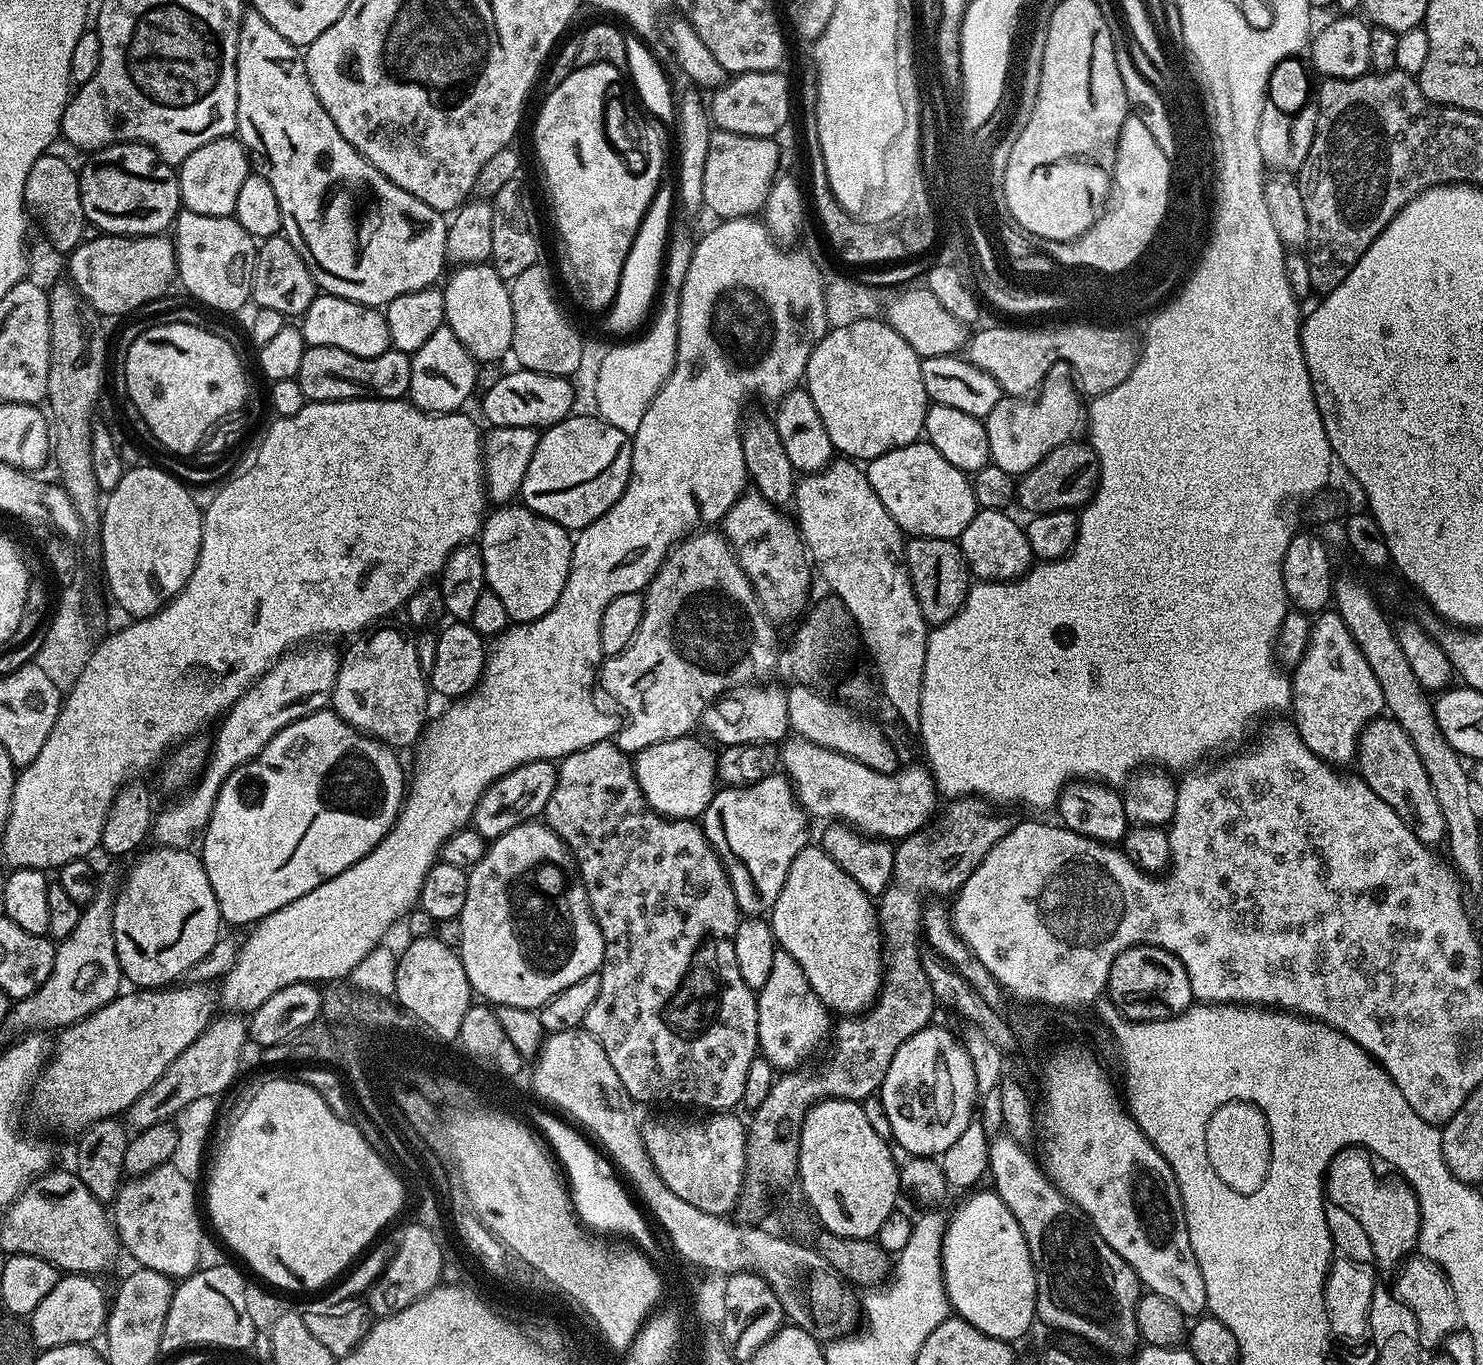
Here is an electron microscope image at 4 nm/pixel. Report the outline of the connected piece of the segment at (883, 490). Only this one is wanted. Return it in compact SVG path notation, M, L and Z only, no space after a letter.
M927 442L907 444L867 461L868 481L882 506L909 537L925 536L959 541L978 511L969 473L950 466Z

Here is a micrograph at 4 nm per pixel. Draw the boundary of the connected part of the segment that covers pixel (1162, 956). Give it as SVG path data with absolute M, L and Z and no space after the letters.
M1145 944L1122 950L1122 954L1114 958L1106 996L1112 999L1112 1008L1128 1020L1168 1020L1182 1014L1194 1003L1190 978L1179 958L1158 946Z

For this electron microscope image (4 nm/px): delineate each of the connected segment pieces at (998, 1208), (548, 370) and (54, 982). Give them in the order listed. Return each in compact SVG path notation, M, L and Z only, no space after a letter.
M987 1190L988 1192L975 1191L972 1197L957 1210L953 1216L947 1217L944 1226L944 1242L940 1245L940 1261L942 1262L942 1270L944 1271L944 1289L948 1295L948 1300L952 1304L952 1312L957 1316L961 1316L966 1322L970 1322L970 1326L974 1326L978 1330L982 1330L982 1334L990 1334L999 1340L1007 1340L1016 1342L1019 1336L1024 1336L1031 1326L1032 1320L1037 1319L1036 1315L1036 1271L1032 1265L1030 1258L1030 1250L1026 1246L1026 1238L1022 1234L1022 1226L1018 1226L1018 1222L1014 1218L1014 1214L1010 1214L1010 1210L1006 1206L1006 1202L1002 1202L1002 1198L995 1190Z
M541 262L530 266L530 270L522 270L518 278L510 281L514 310L511 355L516 356L515 363L521 368L547 376L572 378L584 360L584 344L580 341L579 330L568 321L567 314L556 301L556 292L552 289L552 272L546 264Z
M97 891L89 904L83 905L78 926L74 934L56 944L54 966L50 978L42 982L34 994L15 1001L3 1027L24 1028L20 1030L63 1030L69 1024L76 1024L82 1018L102 1010L114 997L121 995L122 977L118 954L114 950L114 922L112 921L112 902L110 891Z

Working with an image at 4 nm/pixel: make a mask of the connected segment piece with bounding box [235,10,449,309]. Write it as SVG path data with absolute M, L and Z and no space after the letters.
M245 11L238 30L238 110L236 131L248 151L255 175L266 178L278 198L282 210L282 234L298 250L302 262L310 270L321 293L353 300L371 308L383 309L402 294L431 288L446 269L446 238L449 221L445 213L426 206L414 194L394 186L334 126L334 118L326 114L326 106L318 102L314 86L306 74L301 49L290 43L262 14Z

